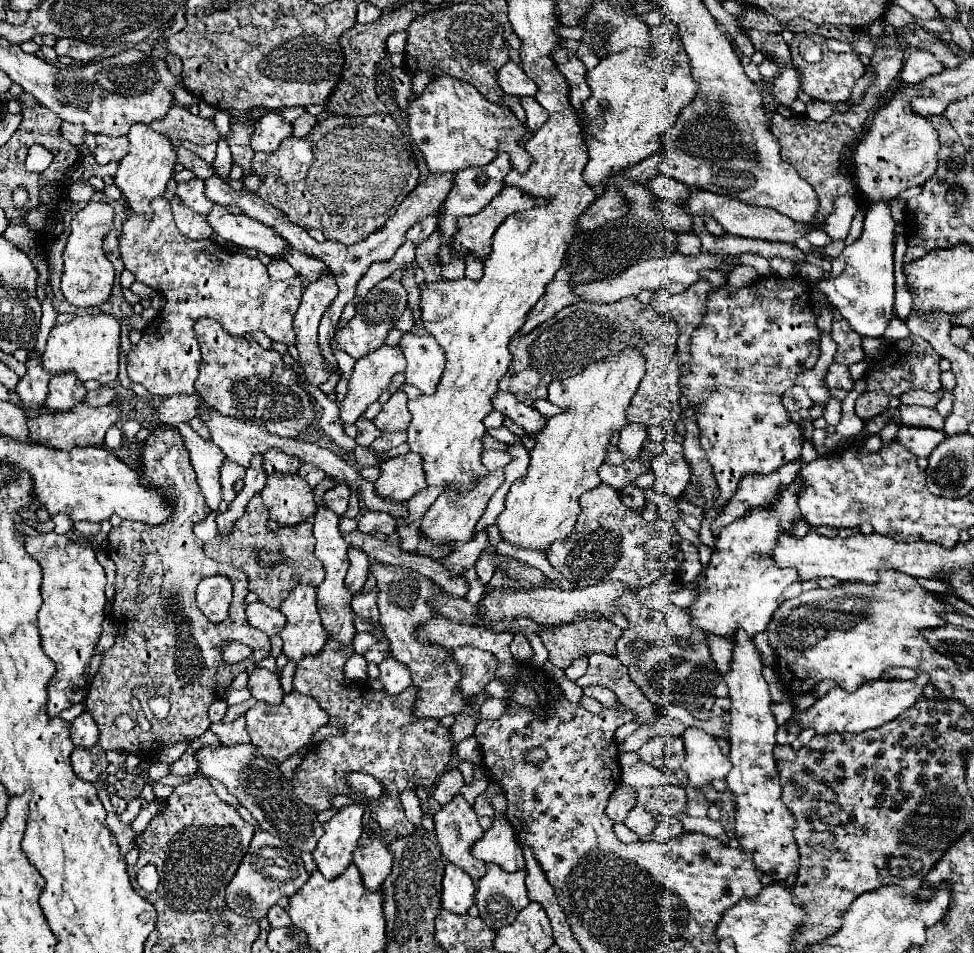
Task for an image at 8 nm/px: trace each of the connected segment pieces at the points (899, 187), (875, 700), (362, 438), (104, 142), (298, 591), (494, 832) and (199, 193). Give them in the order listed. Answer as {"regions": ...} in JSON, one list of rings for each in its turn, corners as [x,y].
{"regions":[[[[899,89],[889,105],[877,109],[869,133],[861,139],[853,153],[855,187],[865,203],[891,201],[901,191],[923,185],[937,169],[937,131],[933,123],[921,115],[911,113],[909,101],[917,95],[927,95],[929,89]]],[[[919,673],[915,679],[903,681],[903,679],[877,679],[877,681],[869,681],[863,683],[855,693],[843,691],[841,687],[831,689],[825,697],[817,699],[813,707],[809,707],[805,713],[797,713],[795,721],[803,725],[803,729],[813,727],[819,735],[825,733],[861,733],[867,729],[877,729],[879,725],[893,721],[895,717],[899,717],[903,711],[907,711],[923,693],[923,687],[929,683],[927,673]]],[[[359,417],[359,419],[355,421],[355,425],[357,425],[357,437],[355,437],[357,445],[369,447],[369,445],[381,435],[381,431],[373,425],[373,421],[369,421],[369,419],[365,419],[365,417]]],[[[95,135],[95,149],[91,155],[99,165],[105,165],[109,161],[121,161],[127,153],[127,137],[107,137],[107,135]]],[[[297,585],[279,607],[279,611],[287,617],[279,637],[283,639],[283,655],[289,661],[297,663],[307,655],[317,655],[327,643],[327,633],[321,625],[315,597],[315,587]]],[[[495,817],[493,827],[485,831],[483,839],[475,843],[471,853],[485,863],[497,863],[503,871],[525,871],[523,851],[515,841],[515,831],[505,819]]],[[[191,179],[191,181],[185,181],[185,183],[177,183],[177,189],[175,189],[175,195],[179,197],[179,201],[201,213],[201,215],[207,215],[215,203],[211,203],[205,193],[203,193],[203,181],[201,179]]]]}

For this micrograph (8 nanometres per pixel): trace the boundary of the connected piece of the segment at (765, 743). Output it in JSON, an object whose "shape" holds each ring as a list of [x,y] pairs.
{"shape":[[[737,633],[733,643],[733,663],[731,671],[725,677],[731,697],[729,711],[729,743],[731,743],[731,765],[733,769],[727,775],[729,791],[737,799],[737,831],[735,837],[743,851],[751,853],[757,867],[763,869],[765,875],[773,877],[777,883],[785,883],[791,887],[795,883],[795,875],[799,869],[799,849],[795,845],[793,827],[795,817],[781,801],[781,783],[775,767],[773,747],[775,747],[775,731],[777,723],[771,713],[771,697],[767,683],[761,675],[763,663],[753,645],[753,641],[745,633]]]}

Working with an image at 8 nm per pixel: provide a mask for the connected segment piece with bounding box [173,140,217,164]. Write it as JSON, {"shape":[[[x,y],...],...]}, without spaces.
{"shape":[[[183,140],[183,141],[178,141],[177,143],[173,143],[173,145],[174,146],[177,145],[177,147],[183,146],[184,148],[198,155],[201,159],[203,159],[209,164],[213,162],[216,156],[217,143],[211,143],[206,146],[199,146],[187,140]]]}

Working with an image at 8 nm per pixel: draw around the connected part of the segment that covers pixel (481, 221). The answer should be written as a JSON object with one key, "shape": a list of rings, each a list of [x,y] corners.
{"shape":[[[505,185],[503,191],[487,205],[481,209],[481,213],[471,215],[471,217],[459,217],[459,233],[455,233],[455,237],[451,237],[449,245],[455,253],[455,257],[459,259],[467,259],[467,257],[475,257],[477,261],[485,261],[487,255],[491,253],[491,235],[495,233],[495,229],[505,221],[505,217],[517,213],[517,211],[525,211],[525,209],[533,209],[537,205],[547,205],[549,199],[537,199],[527,195],[525,191],[521,191],[519,187],[511,187]]]}

